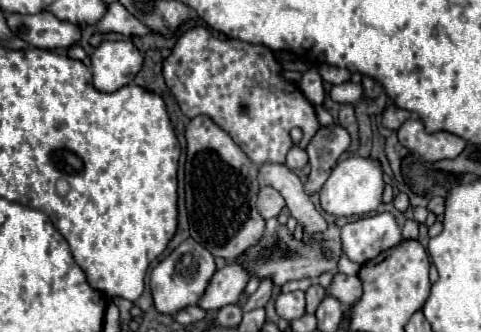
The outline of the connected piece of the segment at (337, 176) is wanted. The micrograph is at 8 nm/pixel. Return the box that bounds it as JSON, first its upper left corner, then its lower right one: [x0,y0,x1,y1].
[319,156,385,216]

